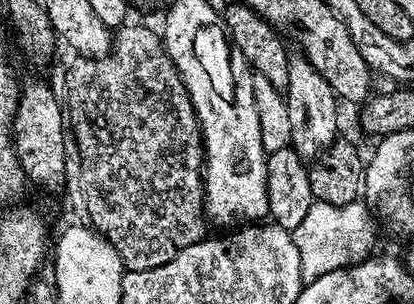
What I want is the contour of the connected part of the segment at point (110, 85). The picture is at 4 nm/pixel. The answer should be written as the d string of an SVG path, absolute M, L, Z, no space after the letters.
M124 24L115 31L112 40L112 49L108 53L103 54L101 58L85 58L83 56L77 57L75 60L77 62L72 62L66 66L67 74L65 76L65 88L67 90L66 97L66 107L70 112L70 120L72 121L73 134L76 137L78 150L81 152L82 160L82 186L84 189L85 196L85 206L89 210L89 220L91 225L94 227L97 234L100 234L106 241L111 244L114 249L117 250L118 256L121 258L123 265L127 267L128 270L149 270L150 268L158 268L162 264L166 264L166 260L170 260L174 255L179 254L182 248L186 248L190 244L195 242L201 242L206 236L206 195L204 192L204 179L202 177L202 171L204 169L204 144L200 136L200 121L196 118L196 113L192 107L192 101L188 98L188 93L184 87L184 81L181 80L179 72L176 70L176 66L172 63L168 51L164 48L164 43L162 41L161 35L156 34L152 30L147 30L144 26L128 26L129 24Z

